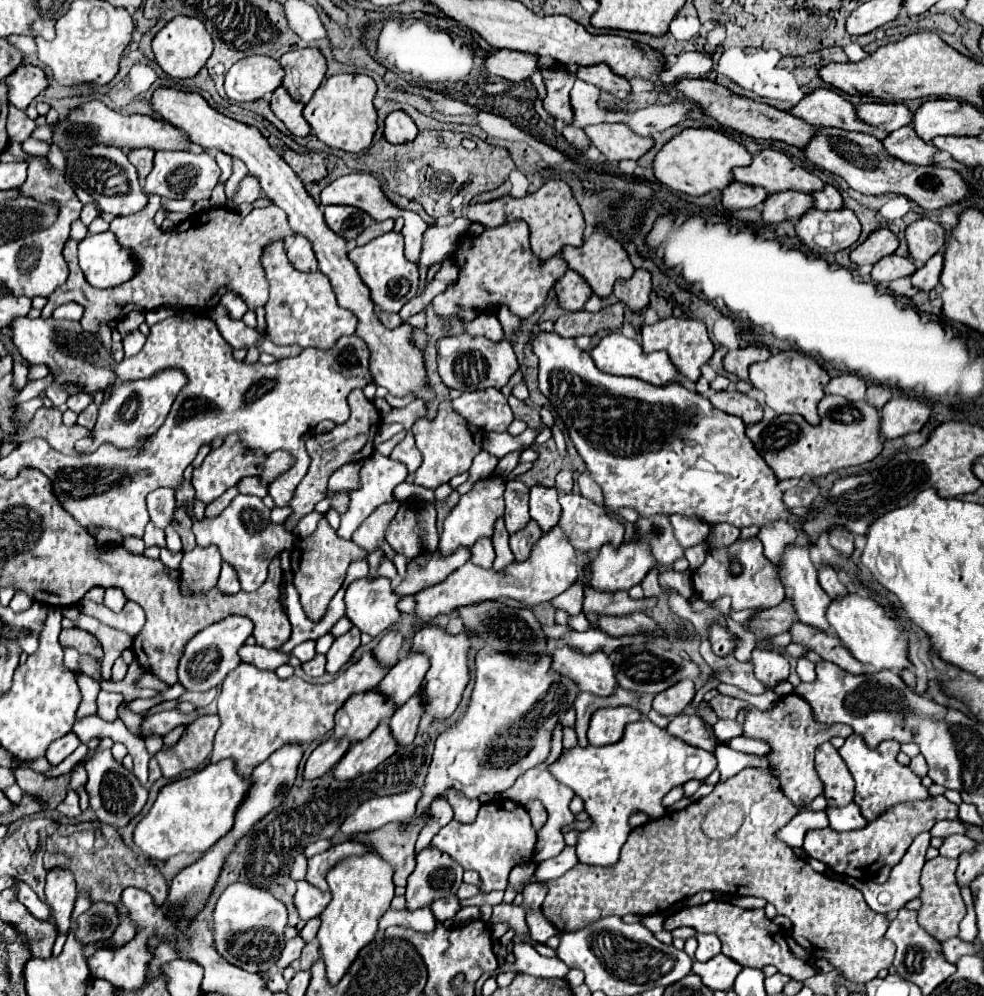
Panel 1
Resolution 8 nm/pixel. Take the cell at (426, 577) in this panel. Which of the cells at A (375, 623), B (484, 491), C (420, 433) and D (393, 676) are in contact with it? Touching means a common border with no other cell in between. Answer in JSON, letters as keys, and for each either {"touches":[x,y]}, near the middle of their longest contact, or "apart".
{"A":{"touches":[394,591]},"B":{"touches":[453,552]},"C":"apart","D":"apart"}

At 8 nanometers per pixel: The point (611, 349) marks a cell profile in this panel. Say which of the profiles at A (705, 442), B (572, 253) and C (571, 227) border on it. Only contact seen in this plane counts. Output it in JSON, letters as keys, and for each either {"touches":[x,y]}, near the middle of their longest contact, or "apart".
{"A":{"touches":[628,376]},"B":"apart","C":"apart"}

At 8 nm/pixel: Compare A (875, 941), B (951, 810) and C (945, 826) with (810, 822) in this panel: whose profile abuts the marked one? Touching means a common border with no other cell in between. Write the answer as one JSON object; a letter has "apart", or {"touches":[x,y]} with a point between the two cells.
{"A":{"touches":[789,821]},"B":{"touches":[810,831]},"C":"apart"}

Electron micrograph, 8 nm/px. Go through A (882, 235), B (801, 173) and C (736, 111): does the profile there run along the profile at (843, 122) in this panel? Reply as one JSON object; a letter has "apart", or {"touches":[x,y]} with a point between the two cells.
{"A":"apart","B":"apart","C":{"touches":[802,119]}}

